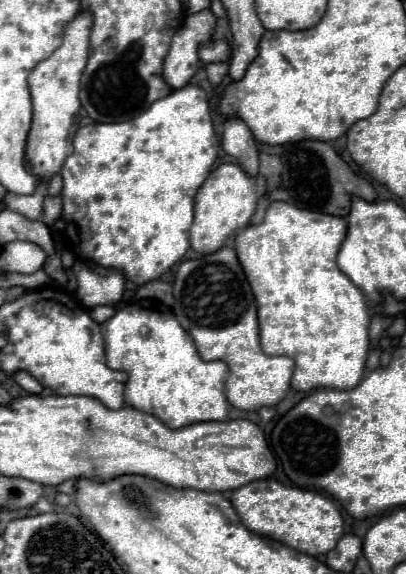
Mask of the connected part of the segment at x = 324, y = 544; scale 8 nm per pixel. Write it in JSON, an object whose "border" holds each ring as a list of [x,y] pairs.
{"border":[[[275,479],[251,481],[233,491],[231,503],[237,509],[243,525],[259,535],[273,537],[301,553],[307,555],[323,555],[329,553],[339,537],[343,535],[343,519],[335,503],[315,491],[303,491],[297,487],[281,485]]]}

